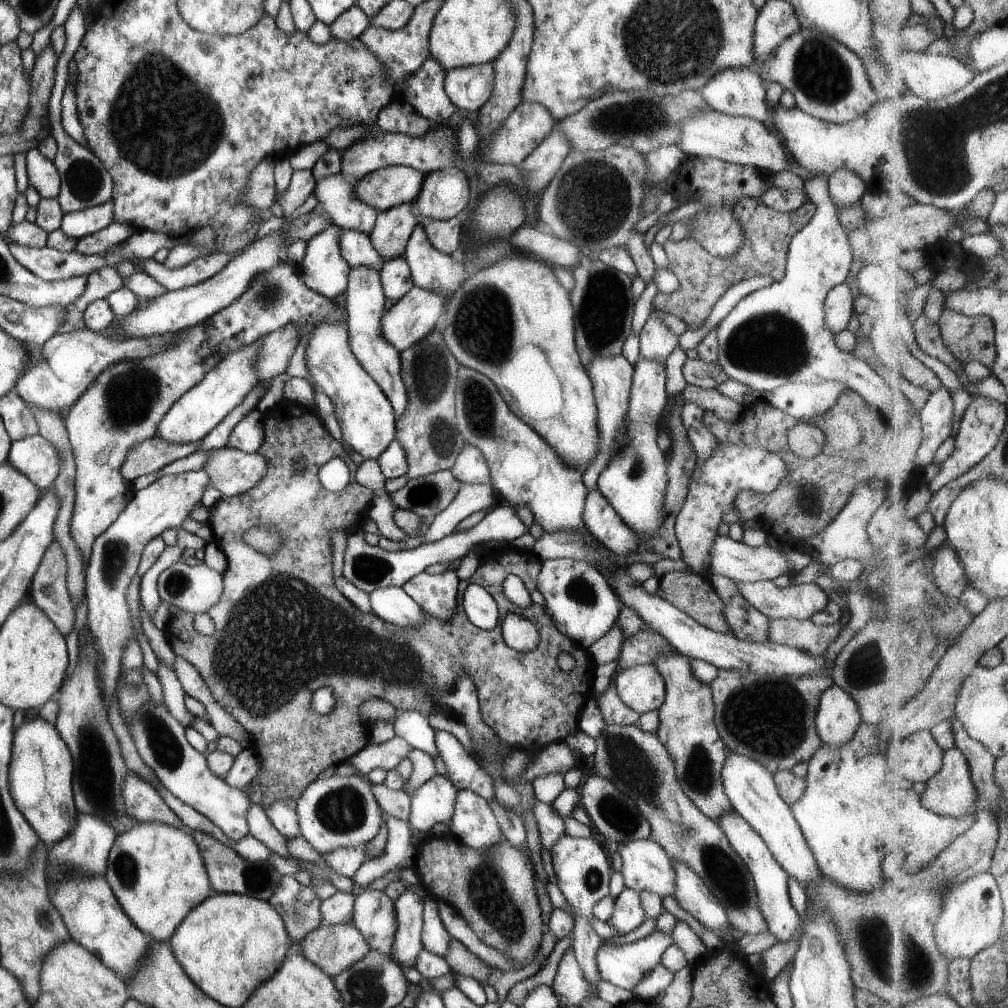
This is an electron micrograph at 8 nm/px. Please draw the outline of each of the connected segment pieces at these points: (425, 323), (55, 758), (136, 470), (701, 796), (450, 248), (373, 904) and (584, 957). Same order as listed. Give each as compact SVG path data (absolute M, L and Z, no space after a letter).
M413 286L398 298L394 305L383 311L380 316L380 333L397 352L405 350L434 327L443 305L445 305L445 299L440 293Z
M41 720L22 722L12 732L8 766L8 789L17 810L26 818L39 840L47 847L73 830L78 813L72 790L72 758L56 728Z
M150 436L145 441L132 444L121 463L121 474L129 482L142 474L158 470L175 459L187 456L199 446L201 440L173 444L161 437Z
M673 653L671 656L661 655L651 664L664 682L664 699L658 708L659 724L654 733L673 761L677 782L685 796L701 814L715 820L723 813L735 813L720 781L727 750L713 722L714 704L710 686L691 675L688 659L681 653Z
M457 216L442 221L422 217L420 223L429 244L435 250L448 255L456 253L460 246L460 235L462 234L462 224Z
M365 889L354 896L352 925L363 935L367 946L371 950L376 950L393 960L392 944L397 928L394 901L383 891Z
M563 834L550 848L552 869L556 878L556 885L561 894L565 897L567 904L574 915L572 933L574 940L572 943L573 957L583 971L585 980L594 983L599 980L597 972L595 952L602 943L600 936L593 930L590 919L592 918L593 906L603 896L607 895L609 889L609 876L612 869L609 868L605 852L589 838L577 838Z

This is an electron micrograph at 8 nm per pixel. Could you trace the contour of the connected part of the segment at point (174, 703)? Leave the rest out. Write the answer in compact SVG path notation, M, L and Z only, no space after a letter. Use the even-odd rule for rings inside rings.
M158 660L158 666L157 680L161 685L164 705L168 709L168 713L172 714L172 717L176 718L177 722L186 728L189 722L191 722L193 715L183 705L185 694L182 686L176 679L173 670L165 666L165 663Z

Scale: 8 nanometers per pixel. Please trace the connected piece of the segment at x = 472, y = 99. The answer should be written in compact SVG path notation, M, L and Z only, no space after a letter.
M491 63L446 69L444 91L457 109L475 114L490 97L494 83Z

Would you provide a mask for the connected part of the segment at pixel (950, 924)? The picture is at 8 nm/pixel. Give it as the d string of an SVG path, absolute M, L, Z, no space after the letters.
M990 871L979 873L967 882L944 891L943 910L935 927L936 941L948 961L957 956L972 960L981 951L1005 939L1004 902L1000 884Z

